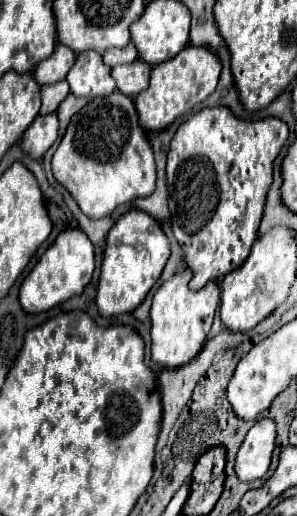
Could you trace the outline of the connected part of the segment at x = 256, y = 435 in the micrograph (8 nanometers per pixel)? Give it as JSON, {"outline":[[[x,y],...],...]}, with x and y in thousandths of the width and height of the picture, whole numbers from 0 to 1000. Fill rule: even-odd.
{"outline":[[[879,810],[832,837],[791,891],[791,915],[805,930],[852,934],[899,919],[926,872],[933,826],[912,810]]]}

